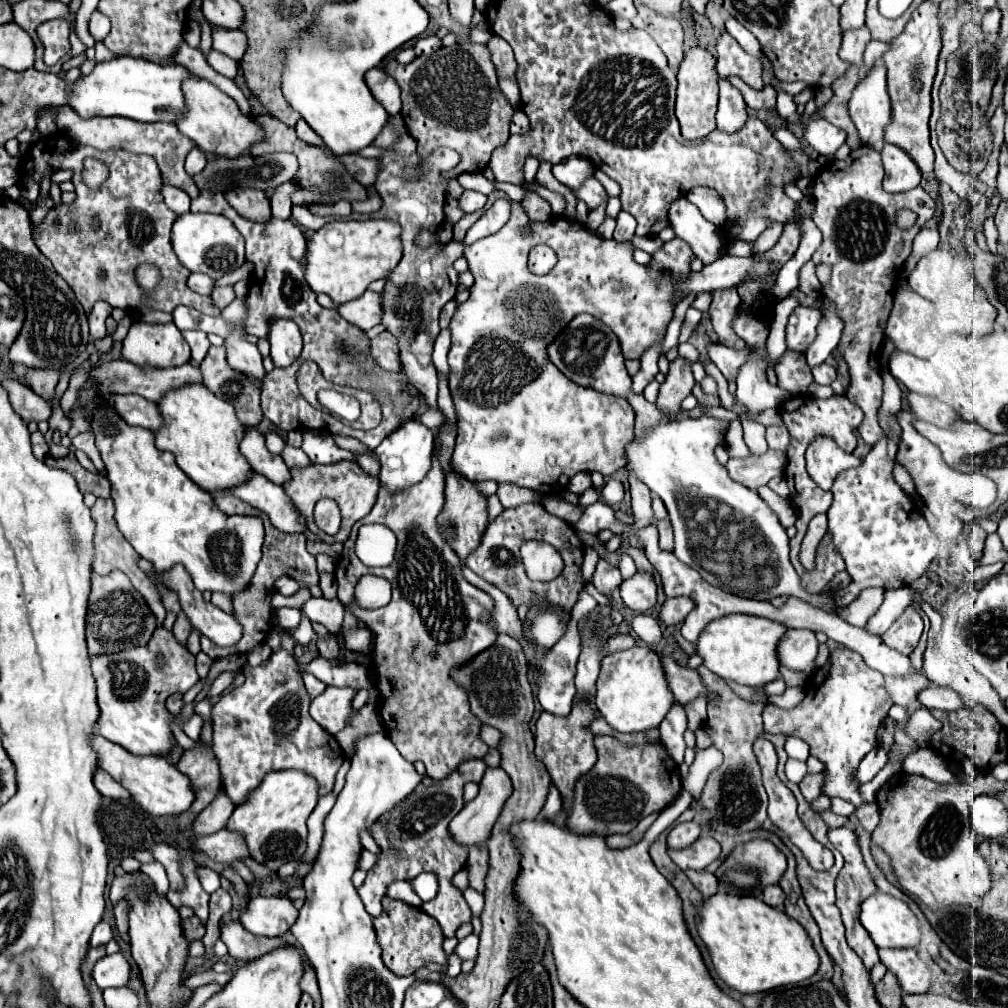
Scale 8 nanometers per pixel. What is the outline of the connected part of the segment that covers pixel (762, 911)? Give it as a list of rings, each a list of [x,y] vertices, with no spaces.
[[[716,893],[696,915],[700,939],[706,943],[720,979],[740,993],[764,993],[812,977],[820,959],[806,929],[764,901],[750,895]]]

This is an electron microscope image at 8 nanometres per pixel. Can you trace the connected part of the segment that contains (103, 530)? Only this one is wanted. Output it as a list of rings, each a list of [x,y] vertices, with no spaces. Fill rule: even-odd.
[[[98,499],[98,501],[94,503],[94,507],[92,507],[92,519],[94,519],[94,523],[96,523],[96,535],[94,535],[96,561],[94,561],[94,571],[96,571],[96,573],[110,573],[112,569],[124,571],[124,573],[130,577],[134,589],[146,599],[148,607],[156,613],[160,625],[162,625],[162,621],[164,621],[164,617],[166,617],[166,609],[164,609],[164,605],[162,605],[162,597],[160,597],[158,589],[152,585],[152,581],[148,579],[148,575],[138,567],[140,555],[138,555],[138,553],[134,551],[134,547],[124,539],[124,535],[116,529],[114,505],[112,505],[112,501],[110,501],[110,499]]]

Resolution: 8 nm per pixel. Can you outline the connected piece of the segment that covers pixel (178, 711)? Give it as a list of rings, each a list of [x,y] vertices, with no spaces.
[[[174,693],[174,695],[170,695],[168,701],[166,701],[166,707],[168,707],[168,711],[170,711],[172,715],[180,717],[180,715],[182,715],[182,707],[184,707],[182,693]]]

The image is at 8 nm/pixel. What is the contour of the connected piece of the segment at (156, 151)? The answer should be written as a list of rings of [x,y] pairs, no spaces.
[[[64,105],[64,107],[52,107],[56,117],[56,127],[60,133],[66,133],[68,137],[72,137],[72,141],[80,143],[80,145],[90,145],[98,151],[110,151],[110,149],[124,149],[130,153],[148,153],[156,159],[164,179],[180,189],[184,189],[192,199],[198,197],[198,187],[194,185],[192,177],[184,171],[184,159],[190,153],[194,145],[192,139],[188,139],[186,135],[182,135],[178,131],[176,125],[140,125],[140,121],[132,121],[128,117],[88,117],[82,119],[72,107]]]

